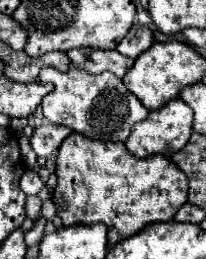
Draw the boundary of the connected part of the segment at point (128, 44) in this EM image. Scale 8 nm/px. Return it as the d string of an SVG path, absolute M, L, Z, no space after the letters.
M134 24L128 34L124 36L122 44L118 46L118 50L130 58L138 58L144 50L148 50L154 44L154 36L152 30L148 26L142 24Z

